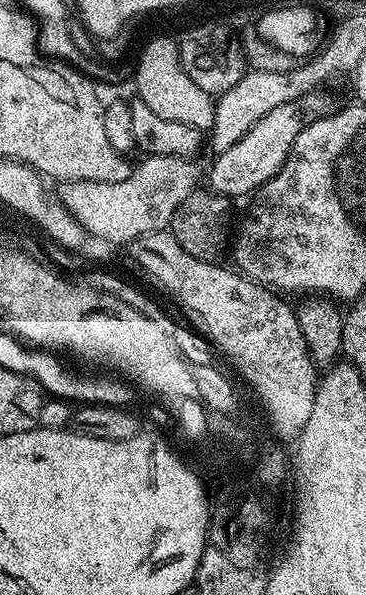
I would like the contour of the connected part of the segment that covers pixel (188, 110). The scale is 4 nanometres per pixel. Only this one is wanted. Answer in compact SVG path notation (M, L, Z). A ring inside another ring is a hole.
M158 39L153 46L149 45L141 61L140 83L143 105L147 105L151 113L163 117L163 121L179 121L179 125L191 125L202 133L212 128L214 96L203 93L203 89L187 77L181 67L181 48L177 39L171 43Z

